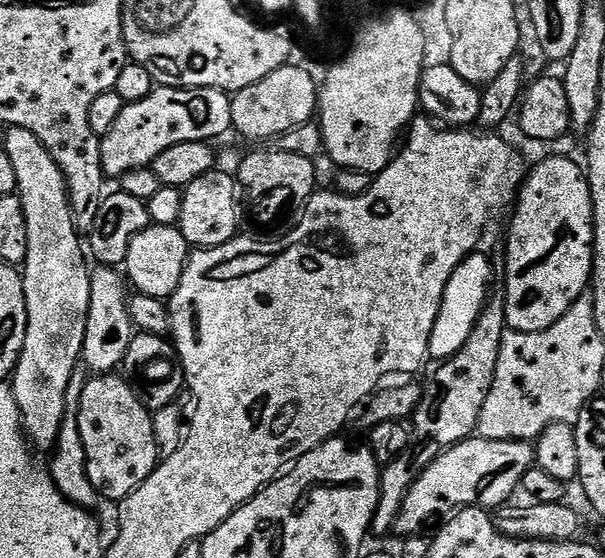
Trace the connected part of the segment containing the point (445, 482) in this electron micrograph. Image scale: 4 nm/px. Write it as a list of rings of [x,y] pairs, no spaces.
[[[469,438],[460,444],[455,444],[448,448],[426,470],[420,477],[408,487],[406,498],[402,502],[402,510],[398,510],[396,519],[395,535],[412,536],[427,520],[432,520],[435,516],[443,517],[453,510],[461,508],[482,508],[485,510],[495,510],[507,505],[512,495],[517,495],[522,474],[526,470],[534,467],[534,448],[531,443],[523,440],[481,440],[479,438]]]

